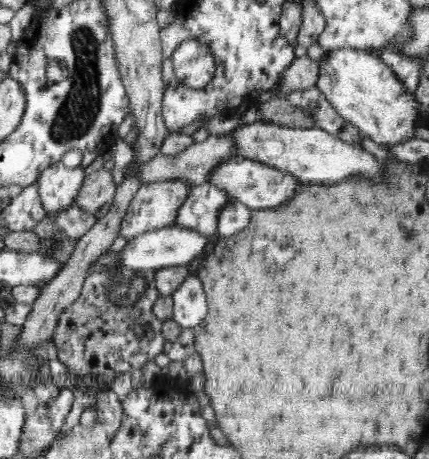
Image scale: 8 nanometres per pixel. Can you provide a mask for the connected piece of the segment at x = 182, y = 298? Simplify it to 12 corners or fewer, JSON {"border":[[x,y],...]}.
{"border":[[189,274],[171,297],[173,319],[192,329],[208,317],[198,276]]}

